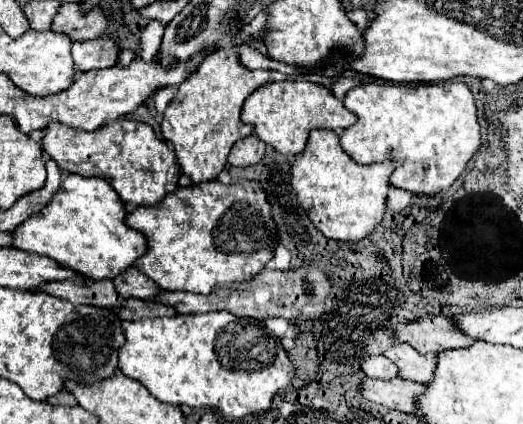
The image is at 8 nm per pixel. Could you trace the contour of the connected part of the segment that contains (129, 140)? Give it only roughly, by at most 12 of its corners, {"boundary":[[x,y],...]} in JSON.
{"boundary":[[62,123],[42,147],[60,171],[102,177],[124,203],[178,189],[174,149],[150,125]]}

